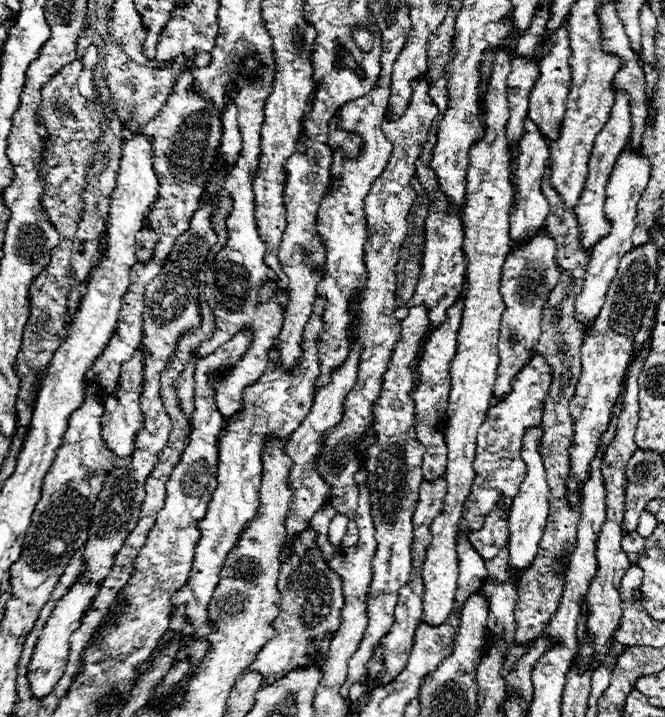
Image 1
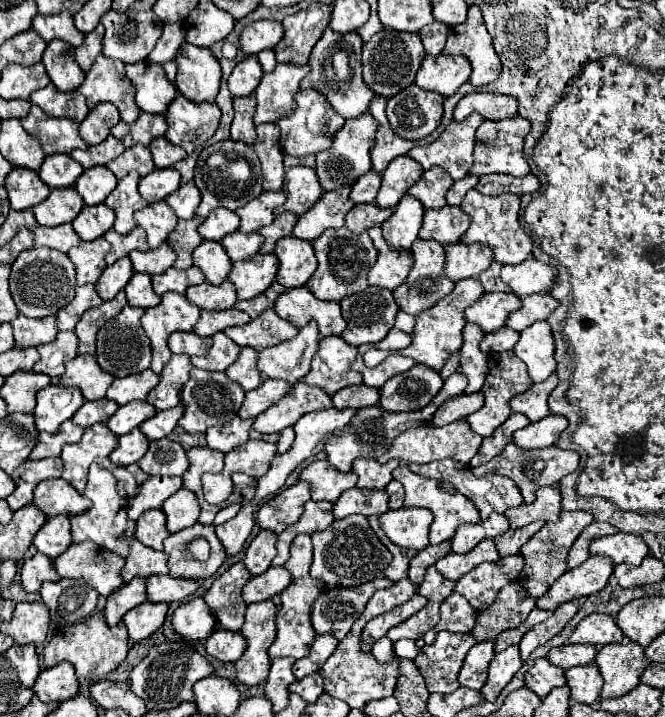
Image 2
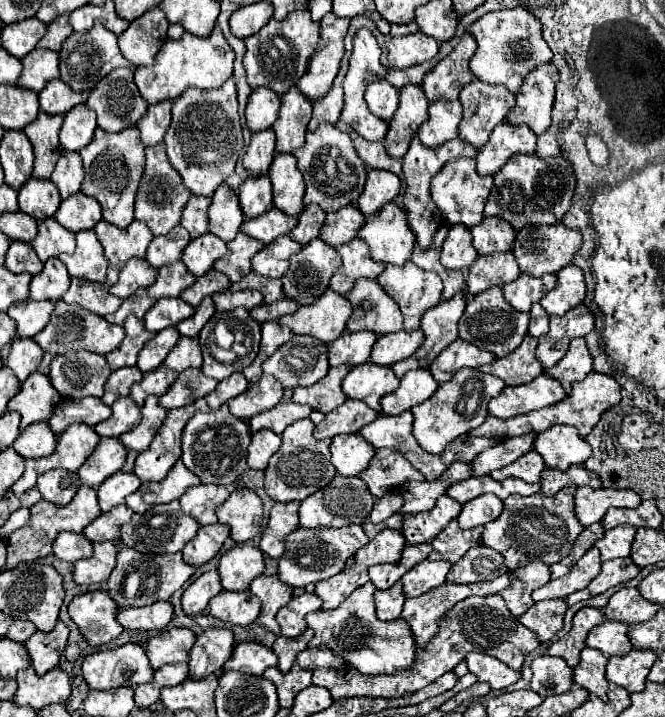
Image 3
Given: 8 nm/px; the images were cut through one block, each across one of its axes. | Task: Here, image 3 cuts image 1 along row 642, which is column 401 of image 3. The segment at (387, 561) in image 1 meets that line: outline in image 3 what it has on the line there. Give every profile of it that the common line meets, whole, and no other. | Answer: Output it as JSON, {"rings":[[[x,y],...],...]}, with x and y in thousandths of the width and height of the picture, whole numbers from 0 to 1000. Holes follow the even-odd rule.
{"rings":[[[686,407],[677,418],[659,421],[650,432],[641,432],[638,444],[632,446],[632,457],[641,466],[638,480],[626,488],[623,497],[608,499],[608,505],[595,505],[589,510],[592,522],[605,527],[614,516],[623,513],[644,513],[650,502],[689,471],[689,446],[701,430],[701,413]]]}

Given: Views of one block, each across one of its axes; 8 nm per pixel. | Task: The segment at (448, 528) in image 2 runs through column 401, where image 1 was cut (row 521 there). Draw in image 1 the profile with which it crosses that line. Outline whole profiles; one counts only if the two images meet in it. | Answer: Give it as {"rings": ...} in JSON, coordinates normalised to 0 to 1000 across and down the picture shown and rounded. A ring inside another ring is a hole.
{"rings":[[[803,497],[794,510],[785,513],[773,524],[770,547],[761,552],[758,561],[749,561],[737,569],[731,589],[719,600],[716,611],[716,644],[713,658],[719,667],[713,667],[713,683],[707,683],[707,692],[698,700],[698,731],[707,734],[707,739],[722,739],[728,731],[728,720],[746,706],[752,686],[761,692],[761,703],[770,703],[770,695],[779,686],[782,672],[791,667],[791,647],[782,639],[785,628],[785,608],[794,597],[812,594],[815,583],[815,563],[824,552],[830,536],[830,513],[815,497]]]}

